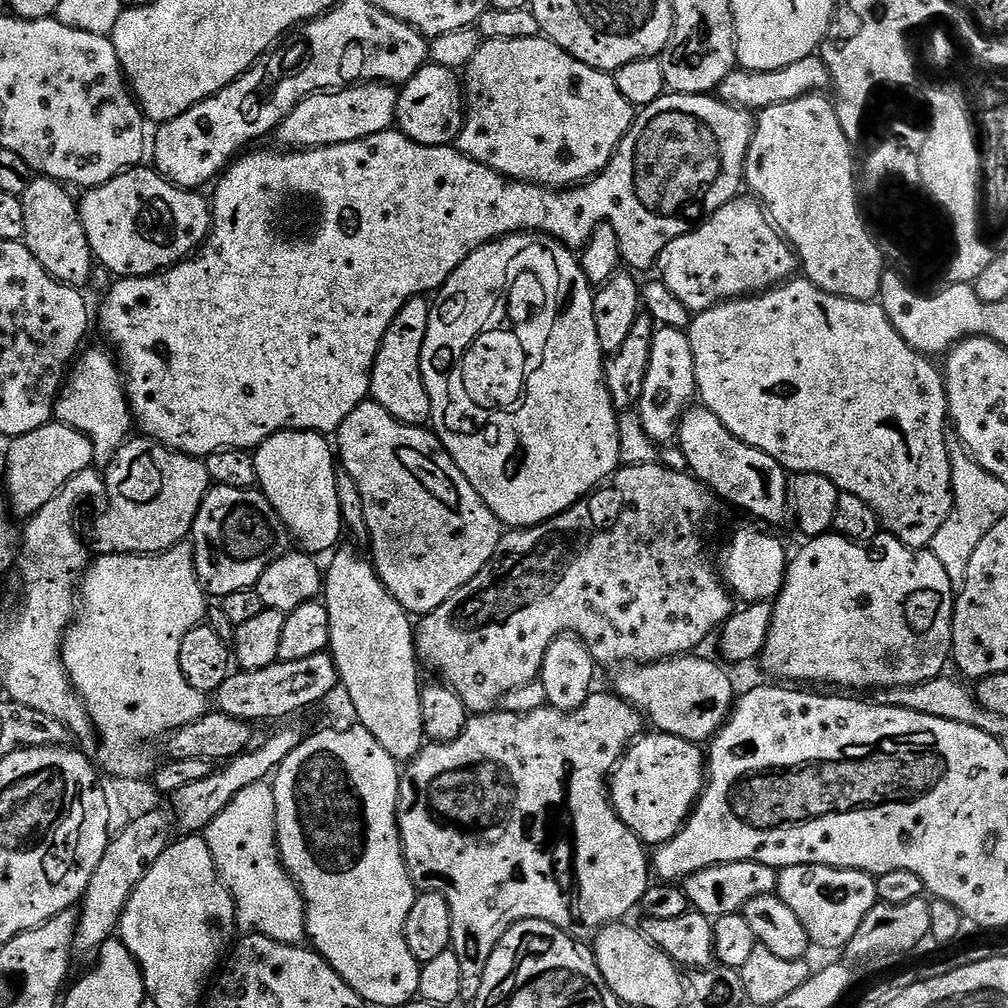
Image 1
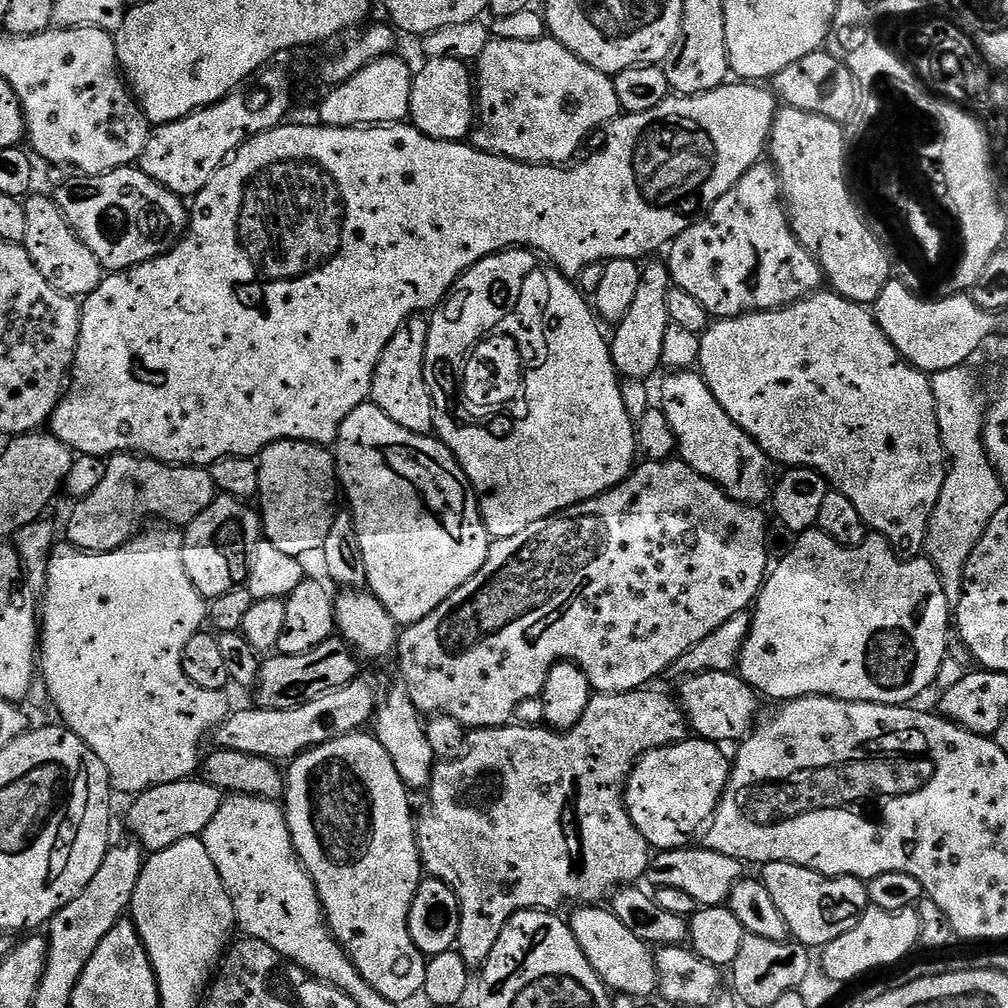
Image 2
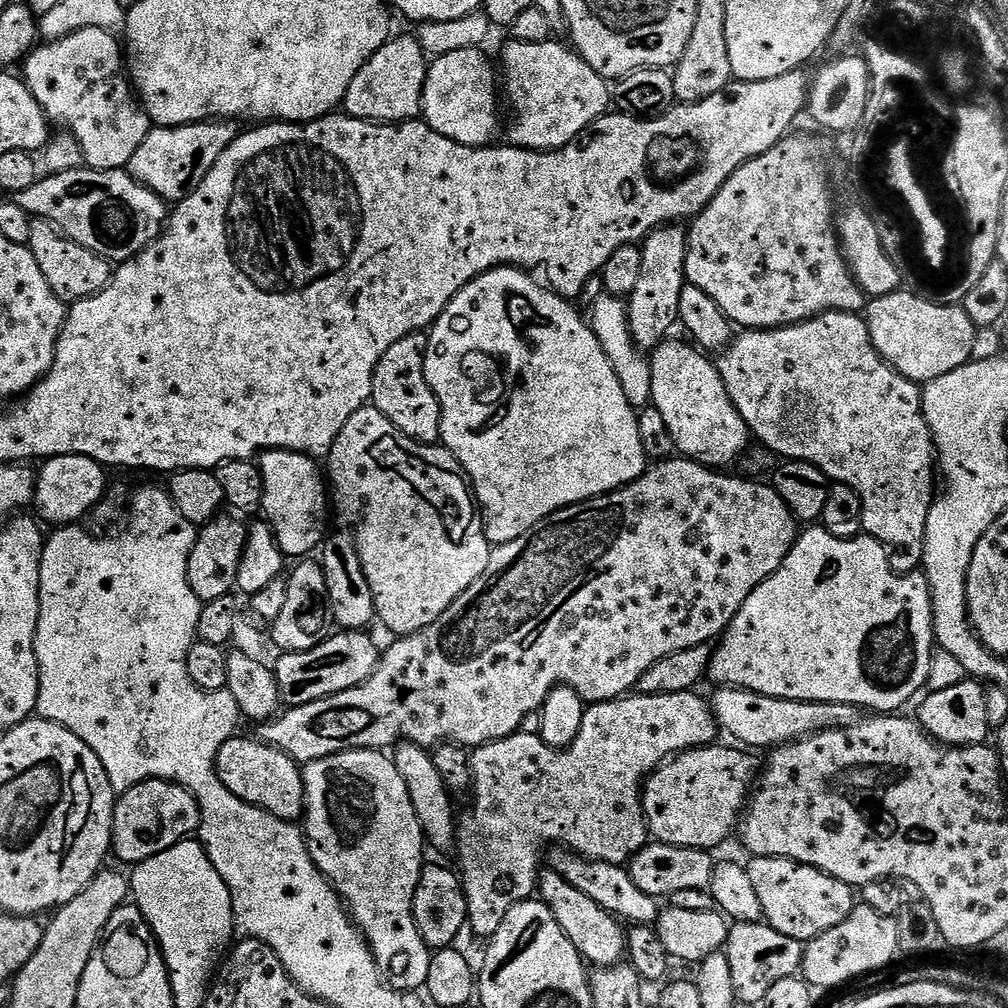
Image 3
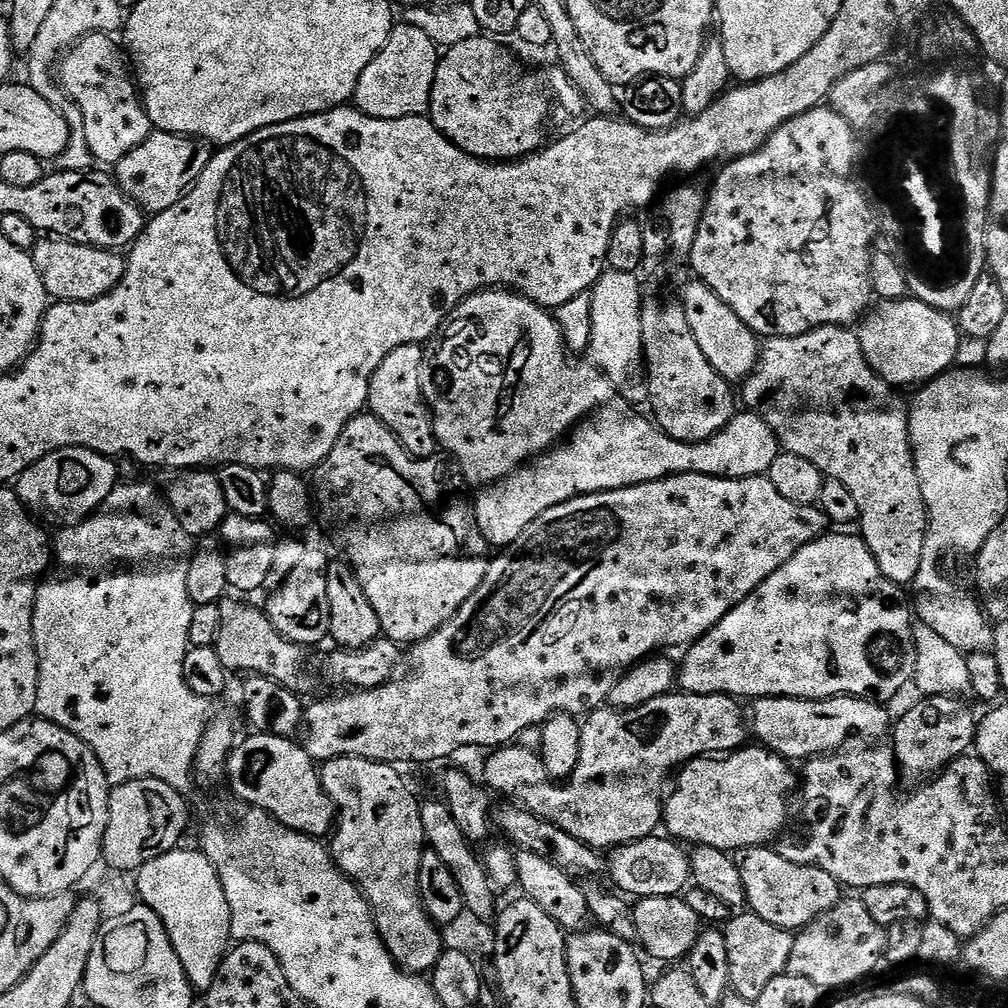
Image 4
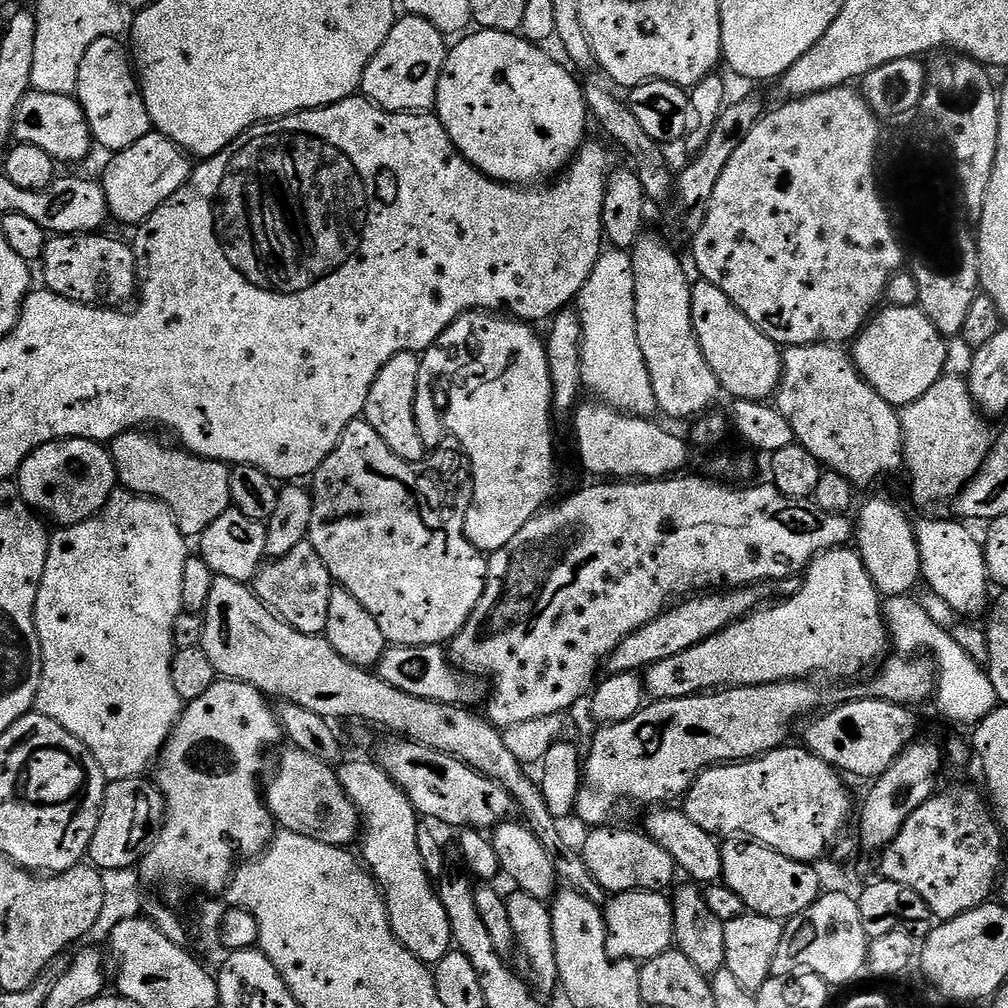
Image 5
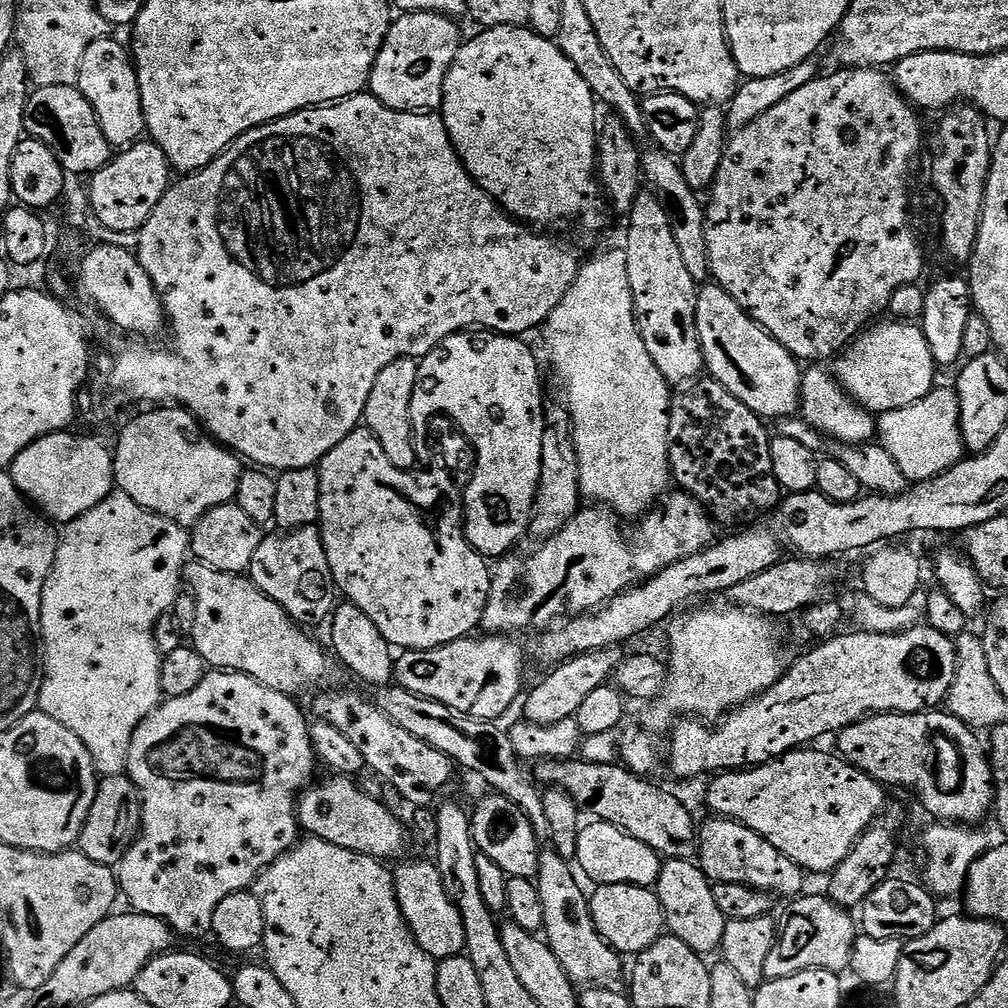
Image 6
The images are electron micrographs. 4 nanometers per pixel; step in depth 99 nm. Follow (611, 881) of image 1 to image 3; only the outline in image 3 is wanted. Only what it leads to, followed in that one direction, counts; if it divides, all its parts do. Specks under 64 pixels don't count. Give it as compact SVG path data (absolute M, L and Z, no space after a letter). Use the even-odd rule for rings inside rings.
M695 691L679 692L678 694L654 694L653 696L642 696L639 694L629 694L621 696L618 700L607 700L601 704L594 704L584 709L582 718L582 730L578 730L578 738L563 750L552 748L546 742L542 742L540 735L531 736L522 731L516 732L513 736L507 736L501 740L491 740L489 744L482 744L471 753L472 762L472 786L471 795L476 795L476 801L472 804L472 809L468 813L461 815L458 820L458 835L454 845L454 853L460 859L458 875L464 881L464 893L468 899L468 922L467 927L472 928L476 936L490 938L502 926L502 918L514 906L523 900L533 899L538 888L538 867L536 868L536 844L543 840L552 846L563 846L578 856L587 856L589 860L601 860L611 864L627 865L633 856L642 851L644 845L649 843L650 833L648 823L644 821L644 781L664 763L671 760L680 752L686 752L689 748L706 748L717 739L718 725L716 716L712 713L712 705L707 699L696 696Z

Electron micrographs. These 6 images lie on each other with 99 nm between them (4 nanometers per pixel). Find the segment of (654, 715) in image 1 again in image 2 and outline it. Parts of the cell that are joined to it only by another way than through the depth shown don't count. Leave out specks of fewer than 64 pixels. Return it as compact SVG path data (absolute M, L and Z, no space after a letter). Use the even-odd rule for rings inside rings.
M735 671L731 672L703 672L697 676L689 676L678 693L681 708L691 731L701 740L713 742L725 742L724 740L736 740L740 742L751 733L757 723L756 711L762 703L761 697L755 688Z

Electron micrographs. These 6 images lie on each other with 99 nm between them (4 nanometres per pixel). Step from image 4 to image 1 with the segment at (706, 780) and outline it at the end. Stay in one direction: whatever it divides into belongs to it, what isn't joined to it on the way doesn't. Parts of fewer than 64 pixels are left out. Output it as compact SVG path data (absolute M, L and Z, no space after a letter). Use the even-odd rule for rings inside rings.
M652 730L632 743L616 765L610 777L612 809L645 845L659 846L682 830L704 792L705 779L706 752L701 745Z

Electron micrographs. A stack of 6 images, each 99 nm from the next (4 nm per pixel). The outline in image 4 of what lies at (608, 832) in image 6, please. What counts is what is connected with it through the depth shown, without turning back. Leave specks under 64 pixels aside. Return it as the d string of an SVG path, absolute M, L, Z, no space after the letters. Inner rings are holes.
M660 834L648 836L645 840L635 840L620 848L611 849L606 856L606 872L607 875L612 875L613 882L617 884L613 885L632 898L680 896L693 879L692 861L689 853L683 850L685 851L671 838Z

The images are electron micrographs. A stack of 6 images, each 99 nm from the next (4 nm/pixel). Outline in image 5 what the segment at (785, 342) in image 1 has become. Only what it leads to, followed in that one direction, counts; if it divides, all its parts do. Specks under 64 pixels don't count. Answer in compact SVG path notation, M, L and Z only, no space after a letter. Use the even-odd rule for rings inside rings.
M811 344L784 348L780 385L774 393L774 406L790 422L795 443L801 444L829 472L842 474L850 483L872 484L883 472L901 467L904 455L904 435L900 414L886 398L882 398L860 377L856 361L843 347L835 344ZM872 500L868 505L865 506L864 509L861 507L859 509L860 512L860 524L858 520L858 527L854 532L854 544L858 549L860 557L862 558L862 562L866 566L866 570L870 574L870 578L874 582L876 589L880 591L881 597L884 598L904 598L909 595L908 591L911 590L912 587L917 583L918 585L921 583L921 573L920 573L920 558L919 558L919 542L916 540L916 530L913 524L913 521L908 521L908 516L903 512L902 509L899 508L898 505L895 504L892 500Z

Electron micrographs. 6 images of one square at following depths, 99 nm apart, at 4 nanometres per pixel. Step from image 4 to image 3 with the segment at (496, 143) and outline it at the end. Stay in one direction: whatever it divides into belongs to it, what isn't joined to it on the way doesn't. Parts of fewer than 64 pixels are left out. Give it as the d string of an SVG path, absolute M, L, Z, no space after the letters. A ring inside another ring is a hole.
M471 48L435 57L428 66L420 103L424 123L438 134L471 148L489 147L500 128L500 116L496 113L498 72L482 53L480 48Z

